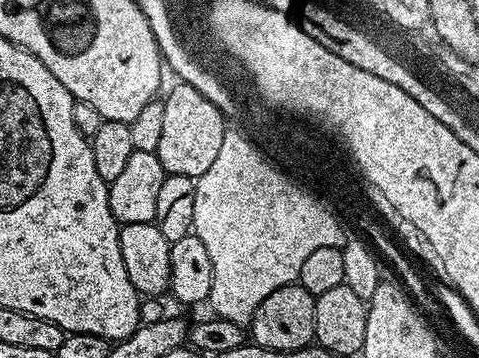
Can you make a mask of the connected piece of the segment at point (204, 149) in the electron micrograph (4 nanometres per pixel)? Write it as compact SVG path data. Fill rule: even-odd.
M182 81L175 84L168 92L163 105L160 103L160 99L153 99L151 104L147 104L146 108L139 112L136 120L130 123L131 142L134 150L156 153L166 173L187 176L196 180L211 168L211 163L215 160L220 145L223 144L227 123L223 120L224 113L211 104L200 92L197 92L193 86Z

